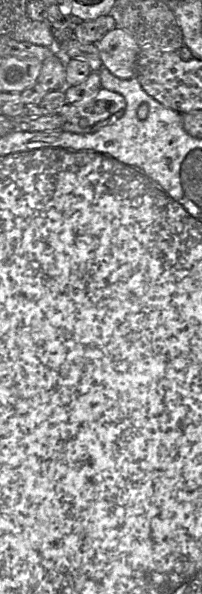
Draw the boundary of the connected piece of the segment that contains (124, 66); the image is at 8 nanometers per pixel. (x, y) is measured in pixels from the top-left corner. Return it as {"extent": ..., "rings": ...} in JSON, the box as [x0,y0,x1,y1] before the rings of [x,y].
{"extent":[95,27,141,79],"rings":[[[115,27],[95,43],[103,66],[120,79],[136,76],[136,63],[141,47],[126,30]]]}

